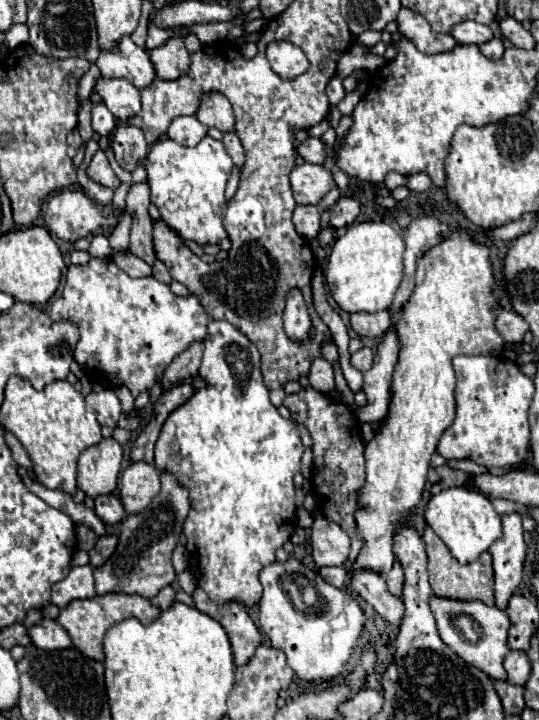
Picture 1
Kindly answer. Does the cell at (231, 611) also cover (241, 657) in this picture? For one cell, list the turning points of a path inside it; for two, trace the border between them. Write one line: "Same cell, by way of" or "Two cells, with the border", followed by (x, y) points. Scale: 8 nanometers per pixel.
Same cell, by way of (233, 636)

